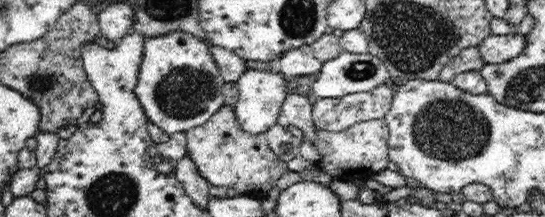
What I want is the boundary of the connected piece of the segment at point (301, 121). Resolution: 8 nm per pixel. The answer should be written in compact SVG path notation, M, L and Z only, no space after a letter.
M286 94L280 109L277 124L292 129L300 138L299 155L309 163L317 164L319 152L314 146L317 131L314 130L314 121L311 117L315 97L312 94Z

